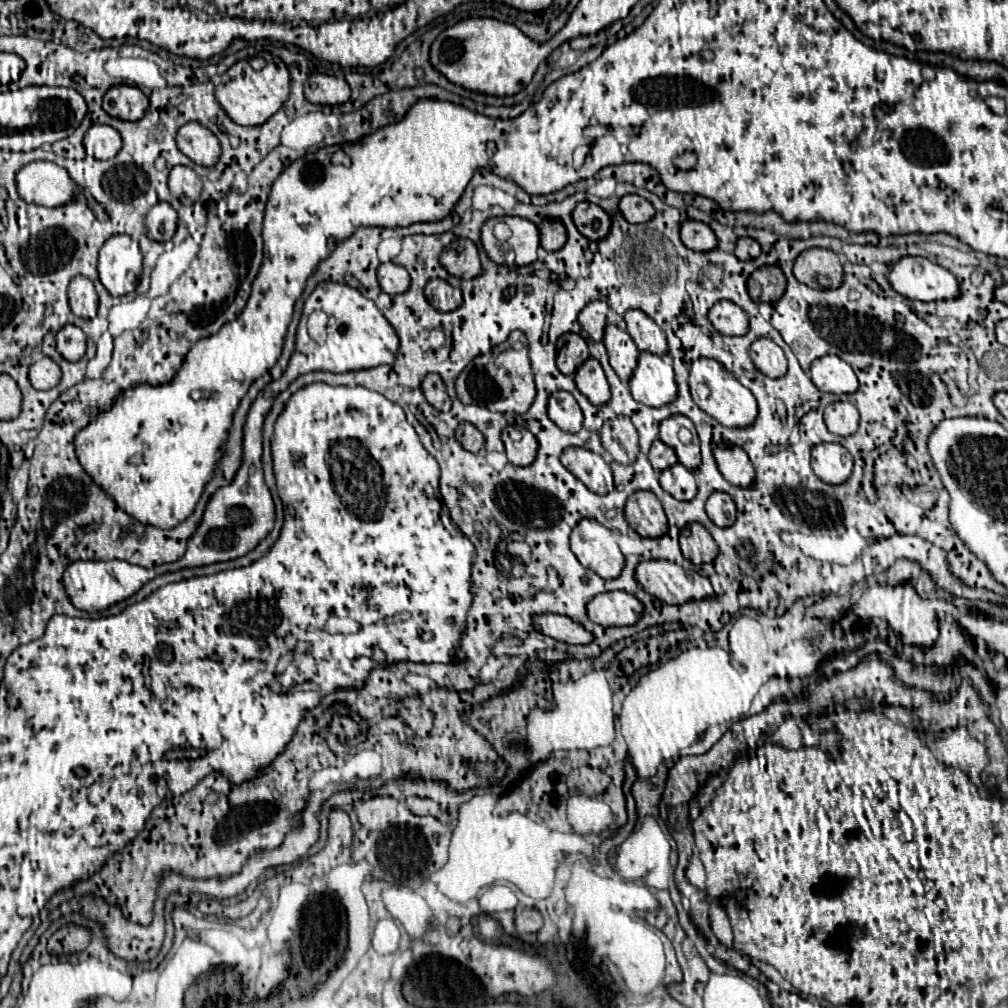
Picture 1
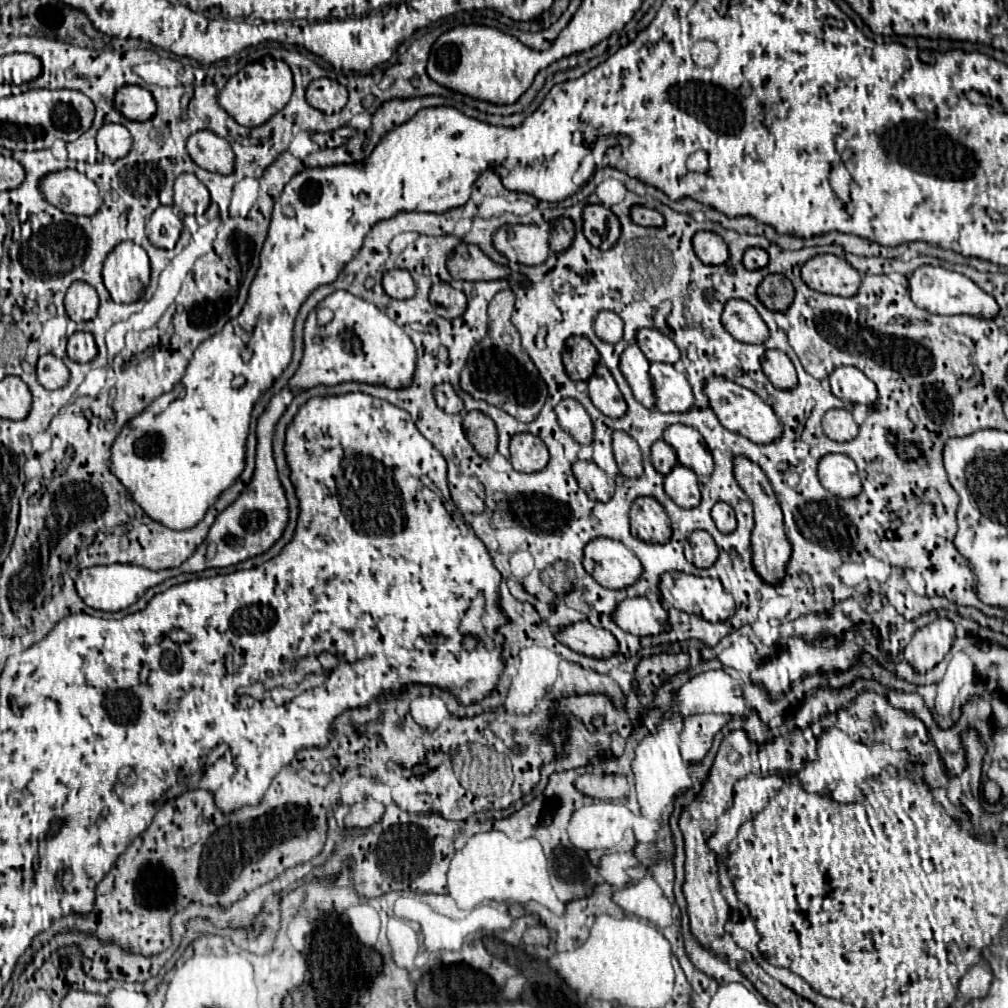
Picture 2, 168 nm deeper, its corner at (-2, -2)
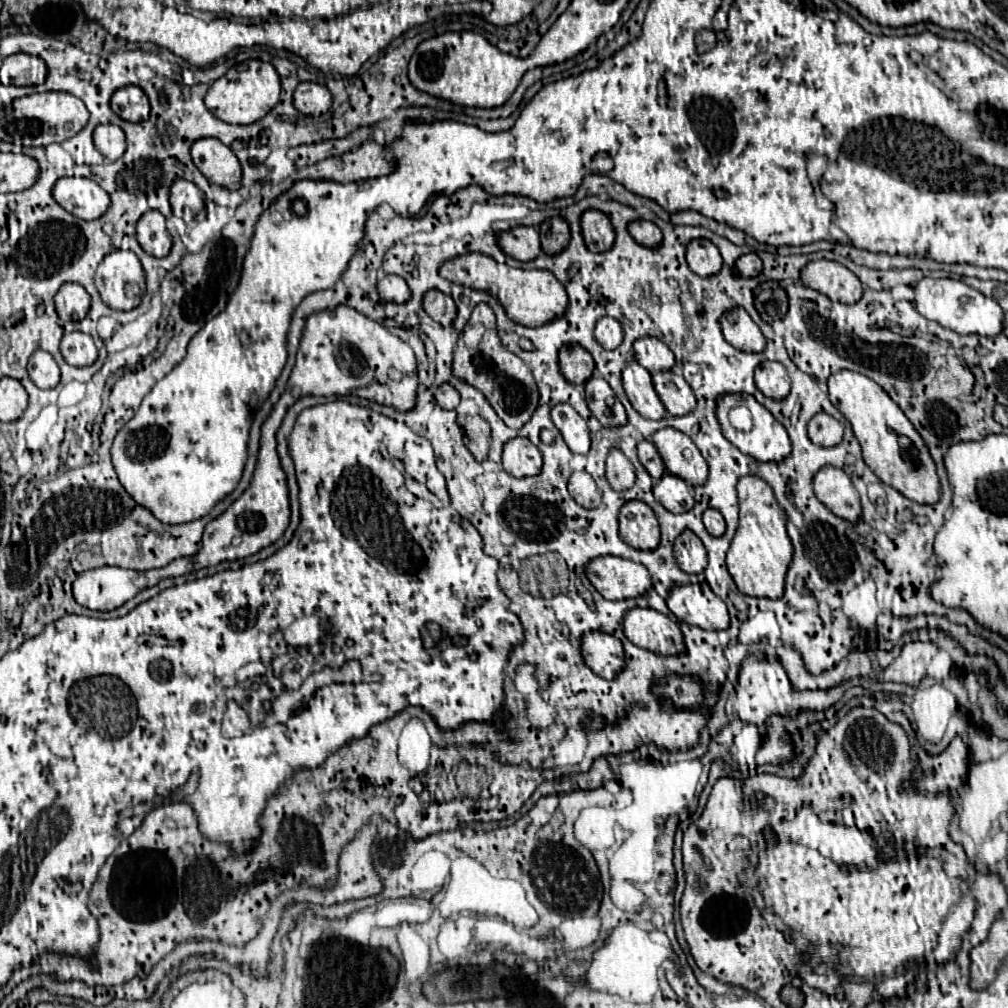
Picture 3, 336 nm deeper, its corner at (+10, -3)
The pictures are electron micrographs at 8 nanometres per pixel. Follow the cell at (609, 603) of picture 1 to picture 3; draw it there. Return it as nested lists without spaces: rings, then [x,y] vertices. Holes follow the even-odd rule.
[[[631,609],[623,619],[631,643],[657,655],[683,655],[683,633],[675,621],[653,609]]]

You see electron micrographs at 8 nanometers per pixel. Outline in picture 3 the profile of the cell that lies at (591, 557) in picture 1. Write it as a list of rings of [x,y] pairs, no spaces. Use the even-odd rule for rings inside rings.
[[[611,555],[591,559],[587,565],[587,577],[609,601],[633,599],[645,595],[653,587],[653,579],[641,563]]]

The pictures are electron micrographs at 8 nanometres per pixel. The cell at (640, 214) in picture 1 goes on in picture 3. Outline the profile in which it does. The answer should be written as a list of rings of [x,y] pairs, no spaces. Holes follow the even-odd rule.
[[[633,221],[629,225],[629,233],[643,247],[657,247],[663,239],[661,229],[655,223],[649,223],[649,221]]]

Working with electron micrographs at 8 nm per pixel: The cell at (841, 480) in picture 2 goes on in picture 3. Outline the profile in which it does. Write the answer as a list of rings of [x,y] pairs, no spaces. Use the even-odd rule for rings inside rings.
[[[823,467],[813,479],[817,499],[837,517],[857,523],[861,519],[859,493],[845,471],[837,467]]]

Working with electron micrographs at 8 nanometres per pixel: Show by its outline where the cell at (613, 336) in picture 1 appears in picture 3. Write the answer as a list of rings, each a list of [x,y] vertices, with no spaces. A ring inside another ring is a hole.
[[[631,361],[625,367],[623,387],[625,387],[625,393],[631,401],[631,405],[635,407],[635,411],[641,417],[659,421],[665,415],[667,409],[663,407],[663,401],[659,399],[655,387],[653,387],[651,373],[645,367],[641,367],[637,361]]]

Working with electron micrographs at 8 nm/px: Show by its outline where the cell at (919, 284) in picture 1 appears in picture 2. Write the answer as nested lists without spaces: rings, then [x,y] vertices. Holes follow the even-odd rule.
[[[921,266],[909,276],[909,294],[911,300],[933,314],[981,314],[985,318],[993,318],[999,312],[997,302],[985,294],[973,280],[959,272],[945,270],[941,266]]]

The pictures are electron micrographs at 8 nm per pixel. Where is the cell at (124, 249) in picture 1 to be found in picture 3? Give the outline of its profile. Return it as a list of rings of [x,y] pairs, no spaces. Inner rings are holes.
[[[113,251],[97,267],[95,285],[103,303],[117,311],[135,309],[145,295],[145,273],[133,251]]]

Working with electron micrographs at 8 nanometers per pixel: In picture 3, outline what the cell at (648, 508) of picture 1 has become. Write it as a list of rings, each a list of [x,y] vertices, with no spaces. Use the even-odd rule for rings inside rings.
[[[629,501],[619,513],[621,539],[641,551],[651,551],[659,545],[659,521],[643,501]]]

